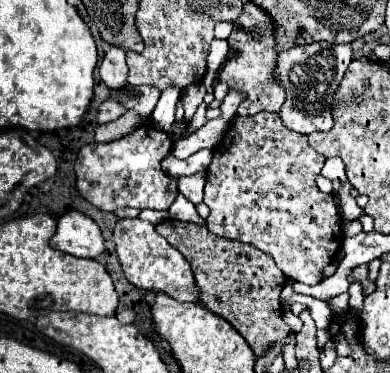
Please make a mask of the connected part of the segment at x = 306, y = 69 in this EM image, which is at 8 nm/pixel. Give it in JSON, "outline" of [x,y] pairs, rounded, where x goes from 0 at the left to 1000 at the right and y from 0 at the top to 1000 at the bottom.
{"outline":[[[833,110],[797,115],[797,121],[756,121],[721,142],[710,164],[710,201],[715,217],[731,228],[736,265],[715,298],[721,324],[762,357],[792,362],[808,351],[844,351],[854,340],[849,319],[849,282],[854,249],[890,190],[890,174],[905,158],[900,121],[844,121]]]}

